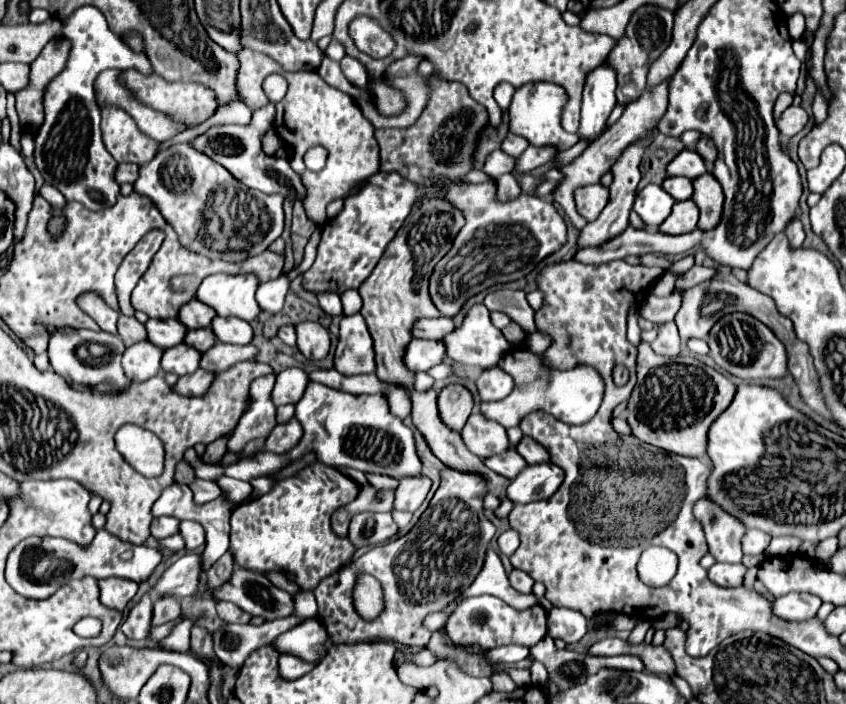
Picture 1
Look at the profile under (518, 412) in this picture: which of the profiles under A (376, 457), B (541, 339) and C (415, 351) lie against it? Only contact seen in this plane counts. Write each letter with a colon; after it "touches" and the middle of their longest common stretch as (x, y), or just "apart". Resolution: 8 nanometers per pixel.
A: apart
B: touches (533, 351)
C: apart

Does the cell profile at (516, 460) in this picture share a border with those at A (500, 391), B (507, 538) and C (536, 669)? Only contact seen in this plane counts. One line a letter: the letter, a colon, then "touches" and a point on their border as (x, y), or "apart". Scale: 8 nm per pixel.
A: apart
B: apart
C: apart

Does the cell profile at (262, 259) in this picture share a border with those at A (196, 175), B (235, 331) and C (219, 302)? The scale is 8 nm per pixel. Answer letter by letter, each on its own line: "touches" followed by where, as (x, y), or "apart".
A: touches (255, 255)
B: apart
C: touches (254, 274)

